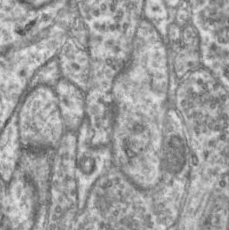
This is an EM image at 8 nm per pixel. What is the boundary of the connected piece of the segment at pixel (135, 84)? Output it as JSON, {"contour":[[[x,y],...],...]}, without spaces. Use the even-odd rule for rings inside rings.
{"contour":[[[143,17],[135,33],[130,60],[113,83],[115,116],[110,144],[113,165],[143,190],[156,187],[162,178],[161,150],[168,87],[167,48],[156,28]]]}

